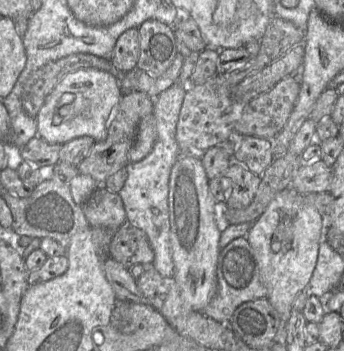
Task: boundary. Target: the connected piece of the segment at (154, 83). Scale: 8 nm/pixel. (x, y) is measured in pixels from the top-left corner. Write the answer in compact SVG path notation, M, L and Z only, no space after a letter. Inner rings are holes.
M177 54L171 66L158 78L153 78L136 67L122 73L119 78L120 87L125 93L138 91L147 94L151 98L156 98L162 91L178 82L184 60L183 56Z

